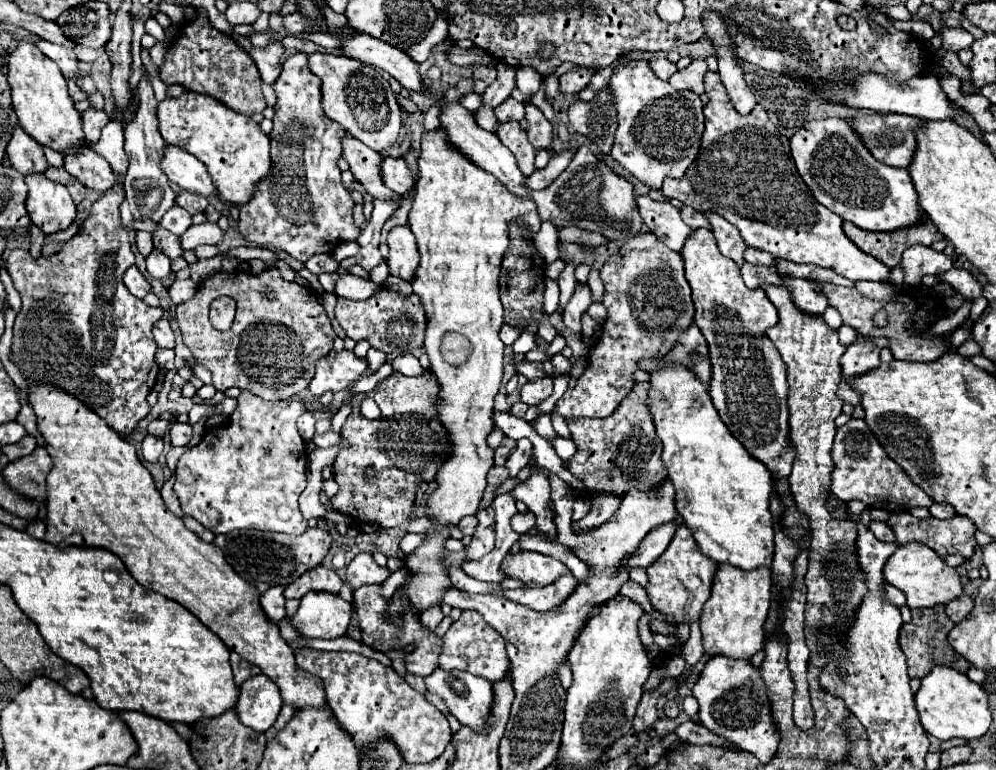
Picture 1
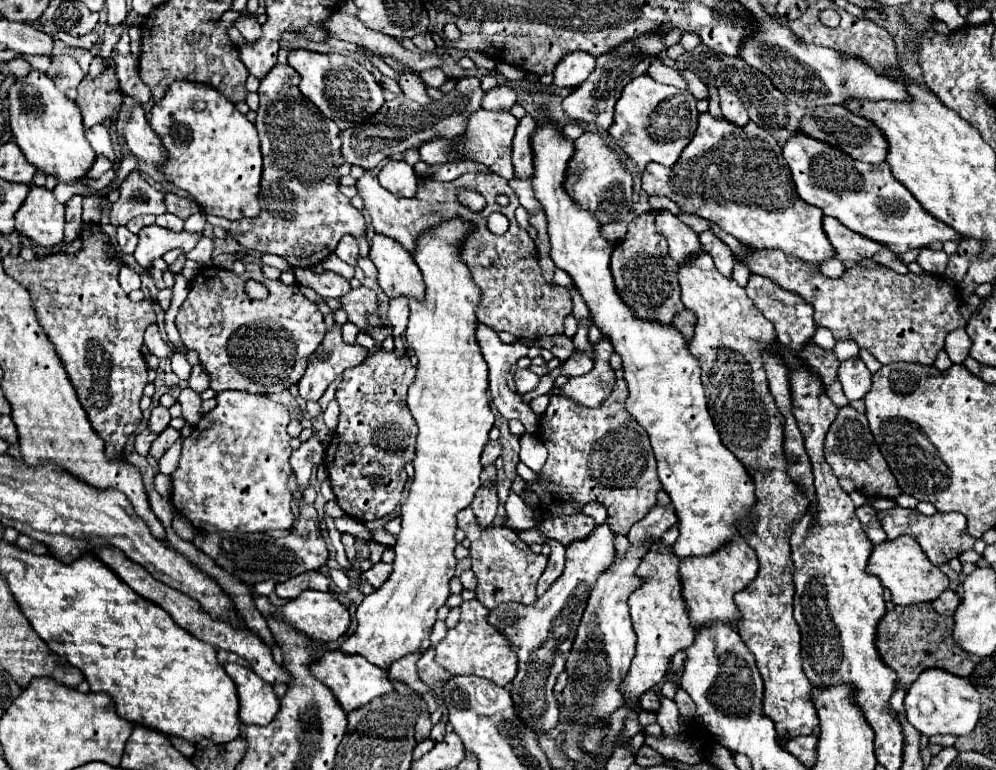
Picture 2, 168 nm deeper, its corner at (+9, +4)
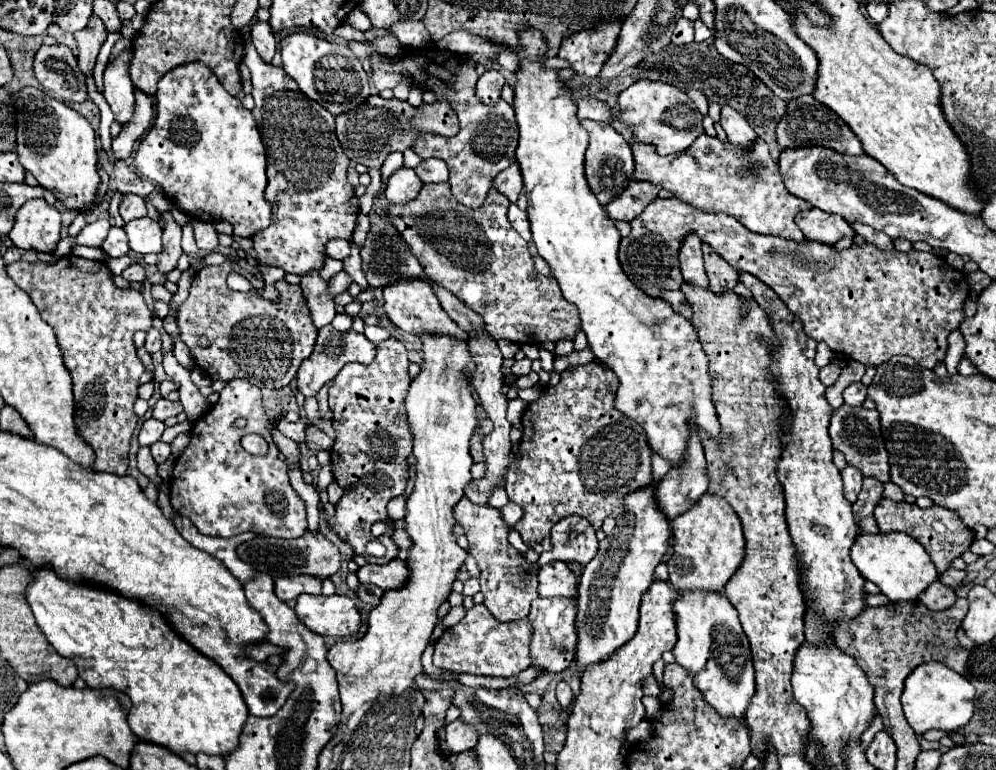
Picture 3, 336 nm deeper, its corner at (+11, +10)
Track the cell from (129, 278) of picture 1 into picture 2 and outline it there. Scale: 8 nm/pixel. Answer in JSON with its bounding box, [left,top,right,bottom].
[120,265,140,293]

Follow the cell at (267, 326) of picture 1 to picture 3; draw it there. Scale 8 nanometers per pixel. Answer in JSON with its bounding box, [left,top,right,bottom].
[176,261,318,387]

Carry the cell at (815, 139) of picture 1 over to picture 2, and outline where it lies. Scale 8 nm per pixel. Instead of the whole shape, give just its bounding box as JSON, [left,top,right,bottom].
[782,133,964,255]

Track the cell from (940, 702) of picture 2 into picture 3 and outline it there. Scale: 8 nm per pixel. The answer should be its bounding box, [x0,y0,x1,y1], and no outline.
[902,661,976,733]

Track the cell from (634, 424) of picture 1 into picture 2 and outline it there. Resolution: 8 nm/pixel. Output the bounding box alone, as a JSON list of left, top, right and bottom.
[526,379,662,535]

